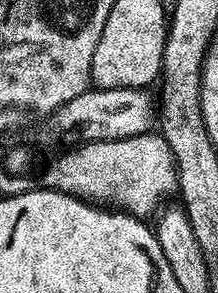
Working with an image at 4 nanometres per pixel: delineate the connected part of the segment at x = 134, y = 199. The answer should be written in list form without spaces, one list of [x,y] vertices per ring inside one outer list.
[[[147,131],[130,138],[83,142],[81,146],[72,149],[56,158],[41,177],[39,184],[43,188],[60,191],[83,200],[87,203],[97,203],[110,207],[117,207],[121,212],[139,219],[149,218],[164,201],[164,199],[177,190],[176,162],[171,148],[159,132]]]

